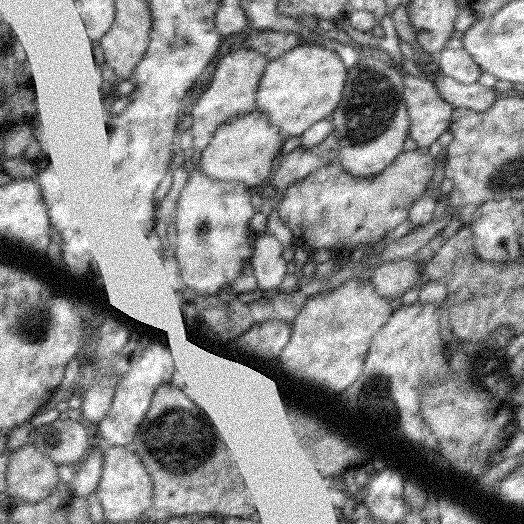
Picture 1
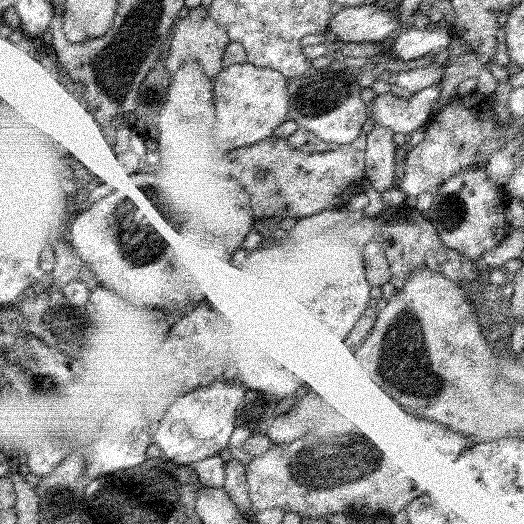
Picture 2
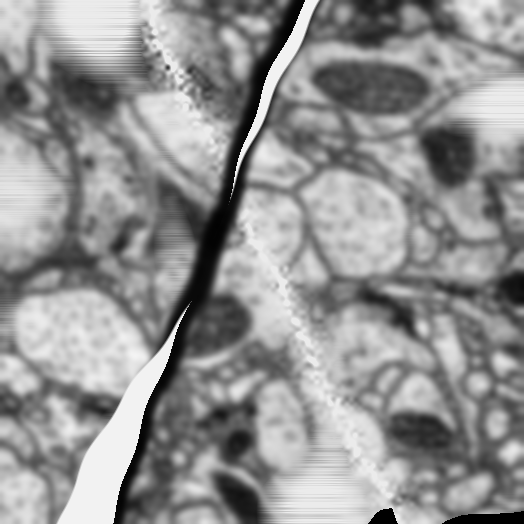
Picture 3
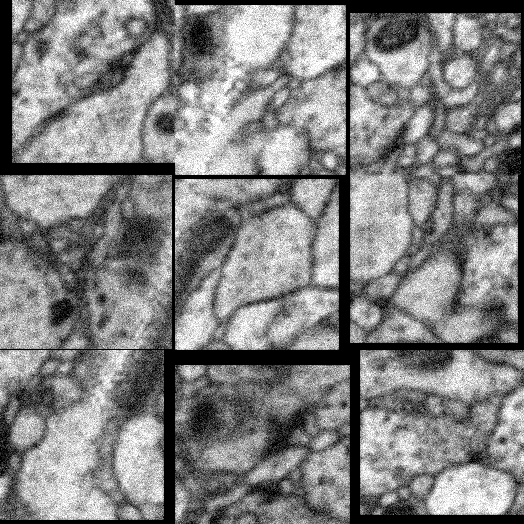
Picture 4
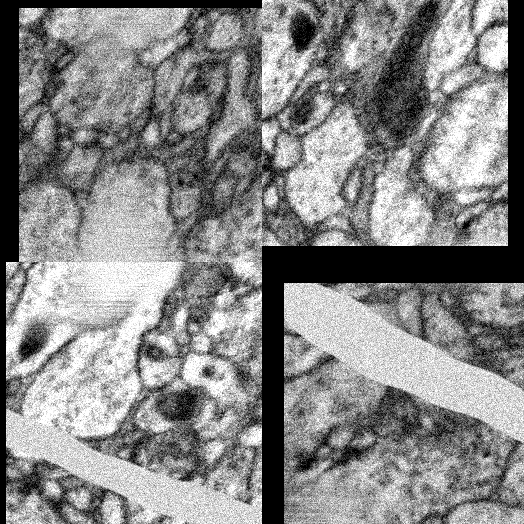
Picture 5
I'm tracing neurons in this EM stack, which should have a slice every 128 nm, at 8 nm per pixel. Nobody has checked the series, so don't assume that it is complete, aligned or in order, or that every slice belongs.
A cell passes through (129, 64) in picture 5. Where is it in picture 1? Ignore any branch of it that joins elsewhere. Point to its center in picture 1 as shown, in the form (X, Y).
(322, 210)

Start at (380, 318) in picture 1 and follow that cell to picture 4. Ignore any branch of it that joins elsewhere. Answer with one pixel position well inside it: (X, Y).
(366, 228)

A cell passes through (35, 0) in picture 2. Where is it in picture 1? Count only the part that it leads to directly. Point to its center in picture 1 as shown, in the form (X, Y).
(97, 7)

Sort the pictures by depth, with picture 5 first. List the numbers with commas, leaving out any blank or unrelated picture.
5, 4, 3, 2, 1

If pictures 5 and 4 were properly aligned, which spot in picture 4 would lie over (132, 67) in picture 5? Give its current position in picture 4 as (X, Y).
(369, 102)

